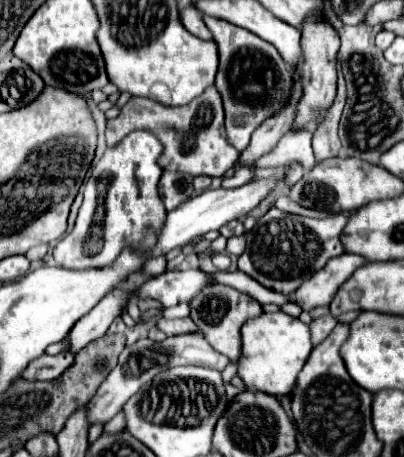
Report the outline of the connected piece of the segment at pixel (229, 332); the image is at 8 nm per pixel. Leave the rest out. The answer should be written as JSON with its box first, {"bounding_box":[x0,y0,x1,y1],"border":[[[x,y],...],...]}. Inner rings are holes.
{"bounding_box":[190,284,262,362],"border":[[[212,284],[208,288],[204,288],[200,292],[200,296],[196,296],[190,302],[190,318],[196,322],[196,326],[204,332],[206,340],[210,342],[210,346],[214,350],[218,350],[220,354],[228,356],[232,362],[238,362],[240,352],[242,352],[242,336],[240,336],[240,328],[246,320],[256,318],[262,314],[262,306],[258,304],[258,300],[250,298],[248,294],[242,294],[230,286],[224,284]]]}

